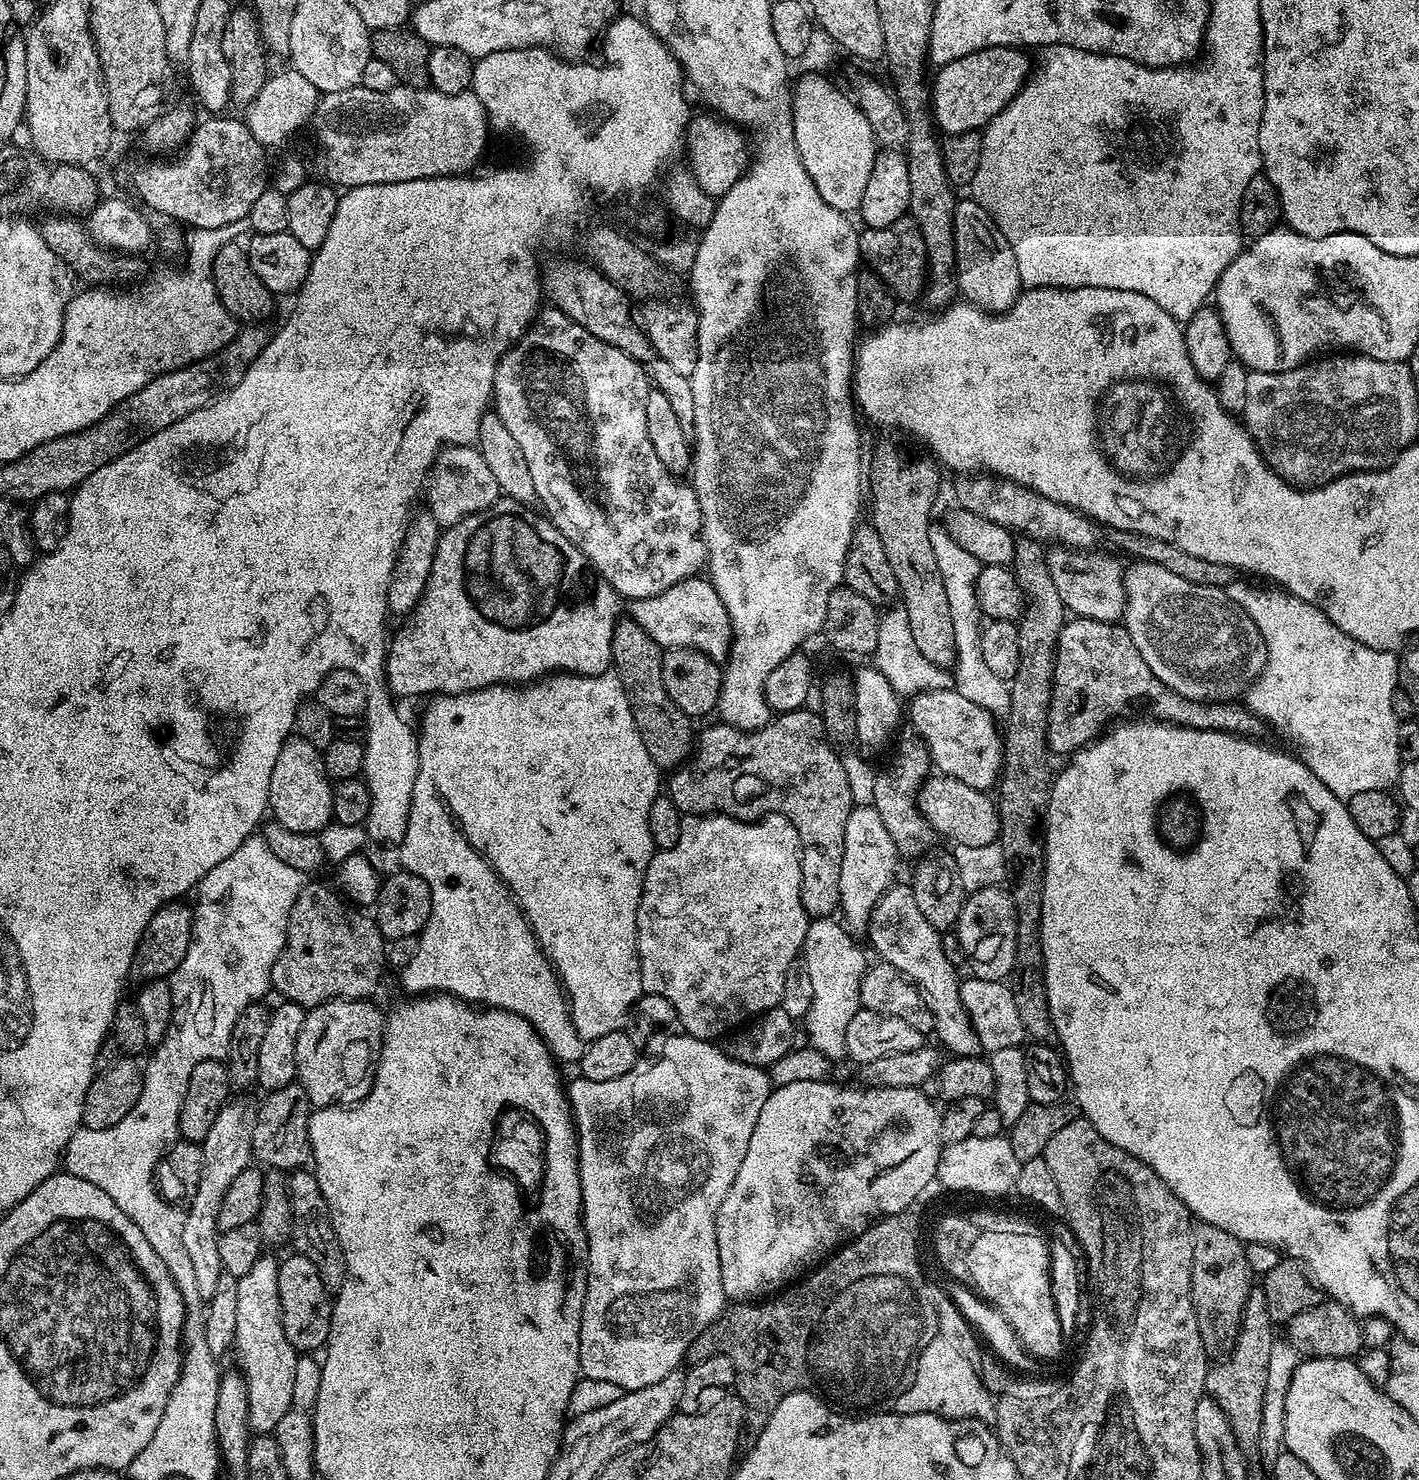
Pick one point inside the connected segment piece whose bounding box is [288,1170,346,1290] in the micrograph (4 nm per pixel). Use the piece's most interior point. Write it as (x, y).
(312, 1234)

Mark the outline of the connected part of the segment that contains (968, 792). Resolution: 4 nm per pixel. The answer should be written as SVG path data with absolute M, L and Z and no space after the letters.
M932 774L920 786L918 807L937 837L945 836L953 845L986 846L1000 839L1000 809L997 801L988 796L987 791L966 786L958 778Z

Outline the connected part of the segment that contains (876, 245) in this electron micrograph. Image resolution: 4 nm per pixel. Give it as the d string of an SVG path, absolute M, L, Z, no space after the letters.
M911 216L898 218L898 222L890 222L890 226L865 227L863 231L859 233L863 263L879 280L884 281L893 293L898 294L901 301L912 300L915 296L917 299L923 293L928 278L928 255L926 244L922 242L922 234Z

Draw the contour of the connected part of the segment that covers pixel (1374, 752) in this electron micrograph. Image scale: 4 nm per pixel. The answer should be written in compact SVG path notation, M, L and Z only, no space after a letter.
M1233 582L1227 594L1258 626L1268 651L1264 674L1258 677L1246 693L1246 707L1264 721L1277 728L1300 747L1304 765L1339 800L1347 802L1354 794L1366 790L1388 790L1399 781L1400 751L1398 750L1398 726L1392 699L1400 684L1400 660L1396 652L1374 650L1354 638L1350 638L1322 610L1313 604L1302 602L1283 590L1263 592L1248 584Z

